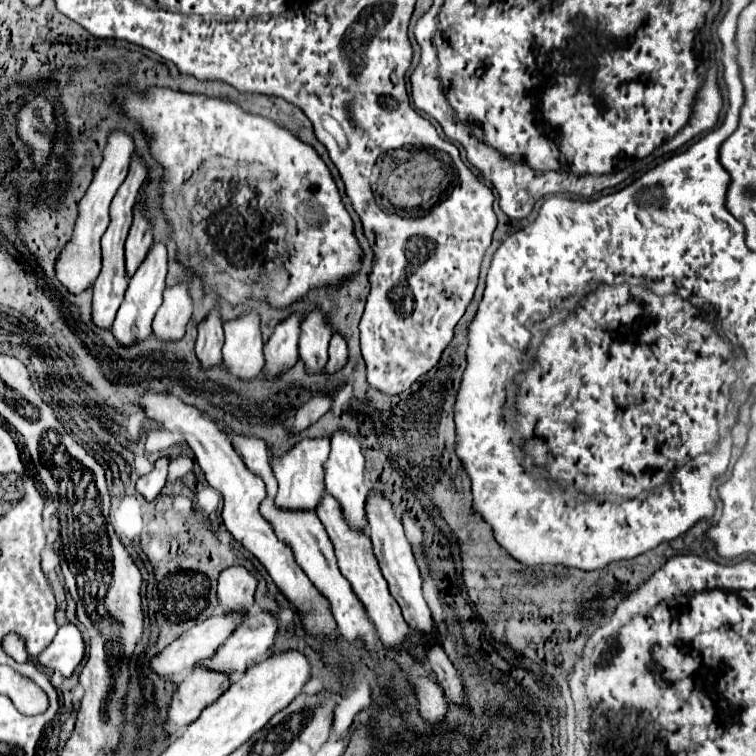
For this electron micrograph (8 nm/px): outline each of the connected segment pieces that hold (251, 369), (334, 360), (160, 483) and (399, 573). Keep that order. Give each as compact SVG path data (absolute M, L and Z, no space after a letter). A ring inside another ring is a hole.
M244 311L224 323L224 365L240 379L254 379L264 367L264 341L258 311Z
M334 329L332 341L330 341L330 359L326 365L326 373L336 373L338 369L344 367L346 359L348 359L348 347L346 347L346 339L342 337L342 333L338 329Z
M160 457L160 459L154 463L154 469L138 479L136 491L138 491L140 495L144 495L148 501L152 501L154 497L158 497L160 491L162 491L162 487L166 485L168 463L170 463L168 457Z
M374 491L368 497L366 519L368 519L368 525L370 525L370 537L372 537L372 545L374 545L374 555L376 555L378 563L380 563L380 571L382 571L384 579L388 581L390 595L400 605L406 623L412 629L418 629L422 633L432 633L436 629L436 625L434 625L430 609L428 609L426 601L422 597L422 579L420 579L420 573L418 573L416 559L412 555L410 541L408 541L408 537L404 533L402 521L396 517L392 501L382 491Z

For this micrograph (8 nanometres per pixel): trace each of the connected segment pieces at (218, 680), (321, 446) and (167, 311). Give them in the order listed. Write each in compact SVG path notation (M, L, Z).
M196 667L176 689L172 703L170 703L170 713L166 721L166 731L174 737L182 733L186 725L196 721L200 713L212 705L224 691L230 687L230 677L228 673L222 671L210 671L206 667Z
M316 437L316 439L298 441L282 457L272 459L270 465L272 465L274 477L278 481L276 505L286 507L286 509L314 509L322 497L322 491L324 491L322 463L328 459L328 453L330 453L330 441L326 437Z
M186 279L164 289L164 301L154 317L152 329L160 339L180 339L192 317L194 305L190 297L190 283Z

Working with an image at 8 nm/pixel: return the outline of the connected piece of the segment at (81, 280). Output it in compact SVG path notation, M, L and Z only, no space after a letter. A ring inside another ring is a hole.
M114 127L108 135L108 143L104 147L104 159L102 159L100 167L96 169L94 181L80 201L80 215L76 221L74 235L68 241L68 245L64 247L64 251L60 253L60 259L56 261L56 275L58 275L60 283L68 287L70 293L80 293L80 291L88 289L100 273L100 239L110 223L108 207L110 207L110 201L114 199L118 187L126 179L132 151L134 151L134 137L128 131Z

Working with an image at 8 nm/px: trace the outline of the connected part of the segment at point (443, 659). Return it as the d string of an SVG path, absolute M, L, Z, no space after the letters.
M432 645L428 651L428 659L430 659L430 667L438 677L438 683L442 685L446 697L458 705L464 703L464 693L462 693L462 683L458 679L456 669L452 667L450 659L446 657L444 649L438 645Z

